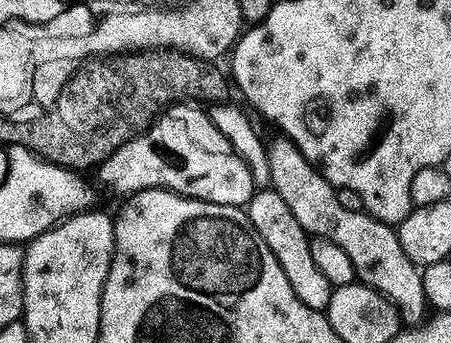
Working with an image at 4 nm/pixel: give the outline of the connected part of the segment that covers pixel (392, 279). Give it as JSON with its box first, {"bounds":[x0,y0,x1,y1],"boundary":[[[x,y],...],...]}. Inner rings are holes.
{"bounds":[265,139,427,325],"boundary":[[[280,139],[269,140],[265,149],[269,183],[272,191],[277,192],[283,202],[287,202],[291,214],[295,214],[295,222],[299,222],[299,226],[303,226],[310,237],[335,242],[335,246],[339,246],[347,258],[351,258],[351,266],[355,266],[360,283],[368,288],[376,288],[382,296],[386,296],[397,307],[406,325],[420,325],[427,316],[421,272],[418,265],[413,264],[407,254],[403,254],[396,227],[376,220],[364,210],[356,212],[341,206],[336,198],[337,189],[324,180],[291,141]]]}

